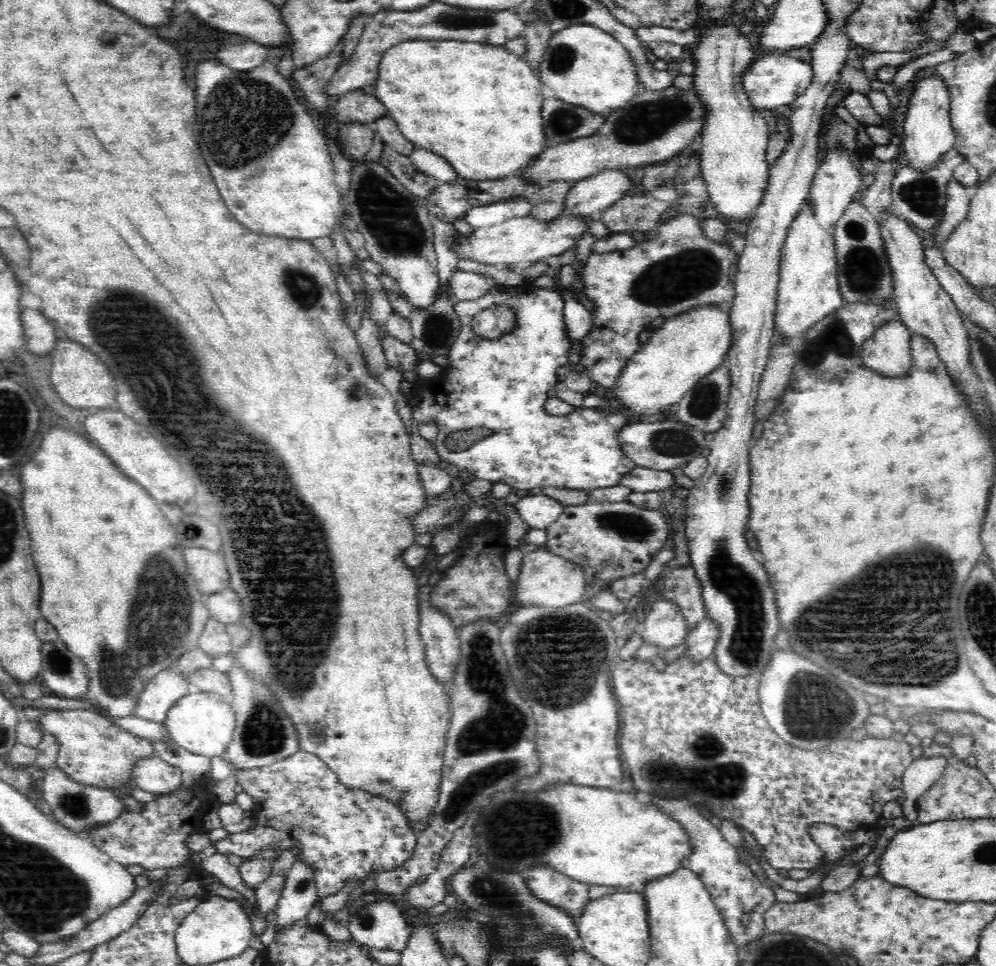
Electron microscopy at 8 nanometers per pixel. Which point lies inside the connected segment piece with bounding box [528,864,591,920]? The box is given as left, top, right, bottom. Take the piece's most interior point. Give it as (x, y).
(547, 884)

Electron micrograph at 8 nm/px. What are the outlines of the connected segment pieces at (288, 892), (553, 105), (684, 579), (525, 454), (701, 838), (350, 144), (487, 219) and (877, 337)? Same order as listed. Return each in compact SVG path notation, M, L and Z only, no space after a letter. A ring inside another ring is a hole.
M295 862L287 871L281 891L281 898L271 915L275 920L274 928L284 928L285 925L306 918L319 899L312 863Z
M551 95L543 100L541 115L548 147L590 136L606 120L606 115L594 115L584 107L565 103Z
M680 567L670 571L664 575L664 584L665 590L661 595L680 607L680 613L688 623L688 632L707 618L702 585L696 577L694 567Z
M525 281L524 286L503 286L496 284L490 292L484 293L484 296L480 296L480 298L476 298L476 300L466 300L466 302L454 304L456 314L460 317L462 328L456 342L454 342L452 348L450 348L448 354L446 354L446 357L449 359L449 364L443 369L440 375L437 375L430 382L418 378L415 383L415 388L411 390L411 393L407 398L413 415L412 420L418 423L419 428L424 426L424 424L439 425L434 447L436 453L440 456L441 461L456 465L460 474L465 478L470 479L470 481L484 479L490 481L493 485L496 483L506 483L511 487L512 492L520 490L530 491L534 488L544 489L545 487L550 486L590 492L595 489L619 485L623 479L623 475L626 475L636 467L636 463L630 460L630 458L627 458L626 454L623 452L623 444L619 439L623 429L631 424L630 420L628 420L624 414L613 412L606 414L606 416L602 416L602 414L594 408L576 407L572 412L568 413L568 415L558 417L550 415L544 410L545 402L551 394L552 389L560 382L557 379L556 370L558 370L560 366L569 363L568 350L572 348L572 344L574 343L570 340L570 337L568 337L567 323L566 320L564 320L566 295L566 292L559 292L559 288L558 290L534 288L534 283ZM498 305L504 305L506 308L510 307L510 309L514 309L514 313L516 313L516 326L514 326L514 330L510 330L508 334L500 334L500 338L494 338L494 340L486 340L485 338L476 336L476 333L471 331L474 315L478 314L481 310Z
M652 796L652 802L668 812L670 816L676 816L688 832L692 832L692 840L696 848L691 852L691 859L688 860L688 868L700 879L706 887L709 896L712 897L713 904L716 905L717 912L724 920L728 935L738 948L748 948L752 942L762 940L767 936L764 916L775 904L774 890L766 886L762 880L758 880L746 863L740 860L738 850L724 839L720 829L714 828L700 812L694 808L688 800L680 798L658 798Z
M344 122L338 128L338 134L338 142L343 143L352 160L364 158L372 148L374 130L369 124Z
M526 195L492 201L484 206L476 206L465 215L466 222L473 228L494 227L509 219L531 215L532 203Z
M885 321L861 347L863 366L884 376L904 376L913 370L911 334L903 321Z

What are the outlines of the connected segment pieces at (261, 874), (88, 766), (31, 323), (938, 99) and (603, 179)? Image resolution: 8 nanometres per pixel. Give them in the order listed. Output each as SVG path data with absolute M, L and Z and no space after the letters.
M268 845L261 848L259 853L245 859L239 866L239 871L246 887L256 890L259 884L262 884L271 876L272 865L276 860L276 845Z
M40 709L40 720L37 721L44 733L50 733L58 740L59 753L56 759L56 768L69 776L74 782L86 787L120 788L130 784L134 768L144 759L155 757L155 745L151 740L136 736L119 724L110 721L100 713L86 709L54 710Z
M23 307L21 308L21 323L27 350L35 355L50 354L60 334L49 319L40 310Z
M928 76L922 78L916 88L914 94L908 102L908 112L904 118L904 132L906 138L902 140L902 148L906 154L908 165L915 169L930 169L940 160L949 150L953 150L955 143L955 134L950 120L951 110L951 91L948 89L947 82L943 78Z
M604 170L575 181L563 202L565 214L596 216L630 190L632 180L622 170Z

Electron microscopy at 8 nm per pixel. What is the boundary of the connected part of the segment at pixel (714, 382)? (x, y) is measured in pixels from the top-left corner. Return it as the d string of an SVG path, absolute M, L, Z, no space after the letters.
M720 364L710 375L700 379L679 402L676 418L689 427L706 433L718 433L727 420L727 402L731 377Z

